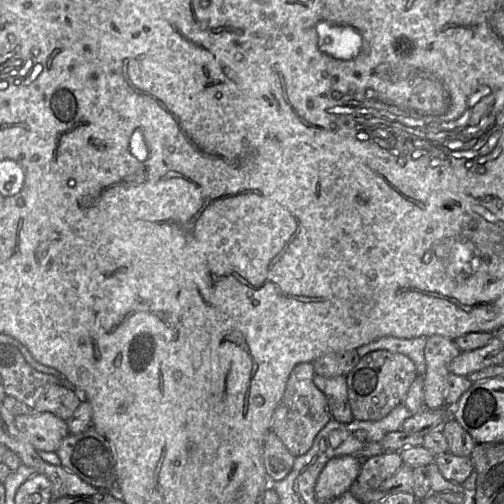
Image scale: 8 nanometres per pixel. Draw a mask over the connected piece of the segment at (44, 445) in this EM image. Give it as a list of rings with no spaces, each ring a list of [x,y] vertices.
[[[50,412],[14,417],[16,428],[37,451],[56,452],[70,433],[66,421]]]

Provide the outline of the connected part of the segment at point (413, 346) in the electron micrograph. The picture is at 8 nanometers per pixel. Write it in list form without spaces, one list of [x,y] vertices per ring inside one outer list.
[[[387,336],[361,346],[356,350],[361,358],[377,350],[387,350],[404,354],[414,362],[417,374],[424,375],[426,372],[426,361],[424,356],[426,343],[427,337],[403,339]]]

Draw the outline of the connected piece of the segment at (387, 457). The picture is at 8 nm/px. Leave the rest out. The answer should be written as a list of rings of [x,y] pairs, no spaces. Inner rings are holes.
[[[392,451],[362,460],[355,480],[359,489],[375,489],[403,465],[400,452]]]

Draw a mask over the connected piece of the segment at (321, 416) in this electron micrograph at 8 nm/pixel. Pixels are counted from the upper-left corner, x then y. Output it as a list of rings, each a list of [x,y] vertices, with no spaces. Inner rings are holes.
[[[301,363],[293,369],[284,395],[271,420],[271,430],[294,457],[306,454],[317,434],[332,419],[328,400],[314,384],[314,375],[313,363]]]

